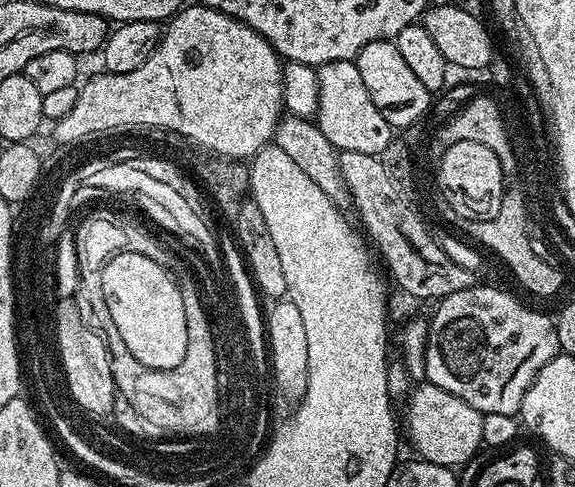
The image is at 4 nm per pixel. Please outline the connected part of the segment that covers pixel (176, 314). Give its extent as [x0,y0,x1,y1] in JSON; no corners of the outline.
[103,252,187,370]

